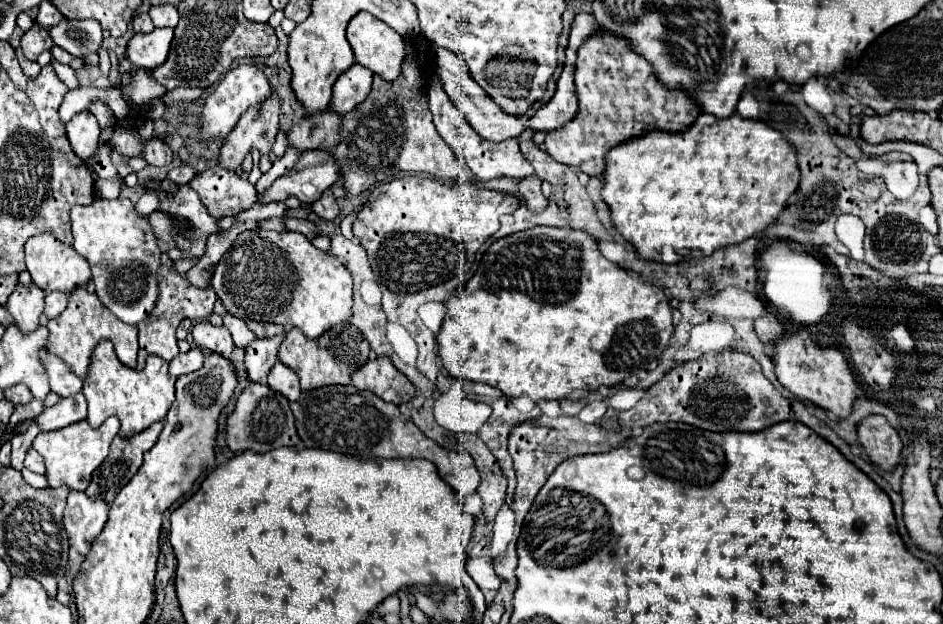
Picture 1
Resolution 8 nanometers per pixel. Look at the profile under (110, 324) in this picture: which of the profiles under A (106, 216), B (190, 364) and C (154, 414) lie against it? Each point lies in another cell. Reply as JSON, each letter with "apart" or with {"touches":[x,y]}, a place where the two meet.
{"A":{"touches":[112,311]},"B":"apart","C":{"touches":[115,354]}}

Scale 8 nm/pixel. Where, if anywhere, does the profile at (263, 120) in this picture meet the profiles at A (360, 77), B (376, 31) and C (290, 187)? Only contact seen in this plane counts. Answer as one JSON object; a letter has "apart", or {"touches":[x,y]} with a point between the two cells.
{"A":"apart","B":"apart","C":"apart"}

